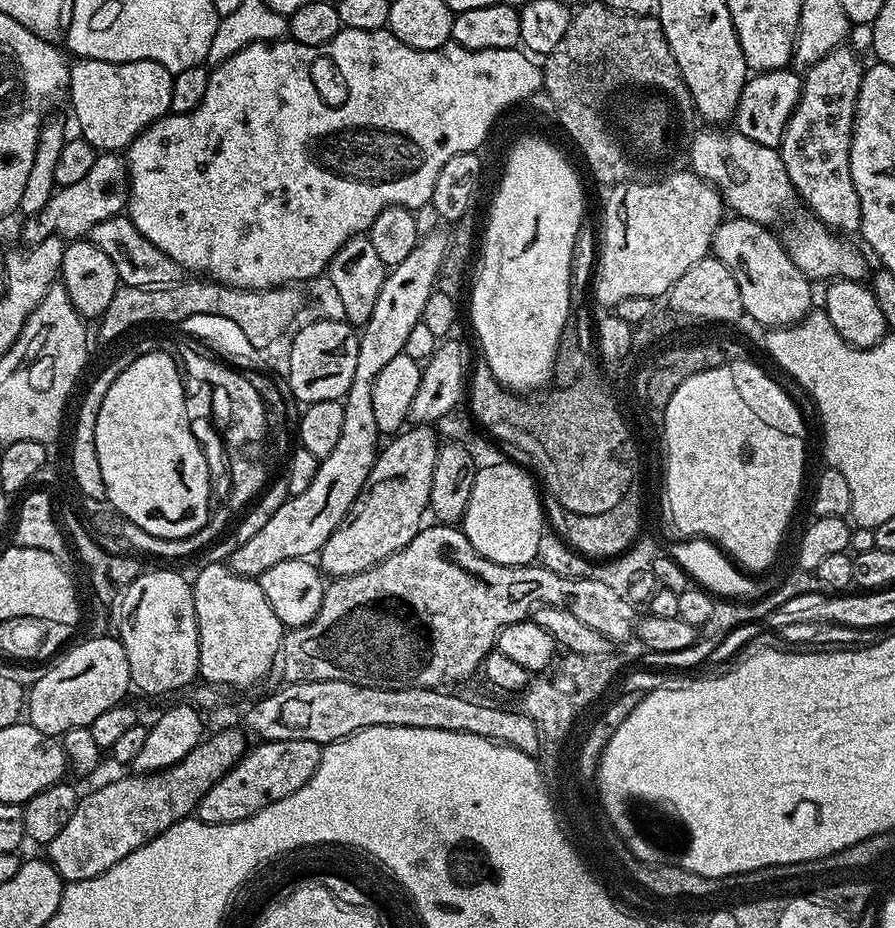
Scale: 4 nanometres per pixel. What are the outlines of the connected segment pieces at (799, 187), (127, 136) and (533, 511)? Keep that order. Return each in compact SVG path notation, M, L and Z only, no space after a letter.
M848 46L834 49L805 71L800 101L778 149L782 166L786 166L786 174L790 174L790 182L805 207L827 228L841 234L860 231L858 190L854 190L854 178L850 176L850 146L858 90L865 71L865 65L860 65Z
M75 59L69 65L70 104L80 130L81 139L90 142L100 152L118 152L127 149L132 140L154 121L170 111L170 97L173 94L173 78L164 66L156 61L131 60L128 63L112 63L102 59Z
M516 464L477 467L474 490L470 490L470 502L466 504L462 521L463 534L477 554L490 562L510 566L533 563L538 542L542 542L546 530L541 489L532 472Z

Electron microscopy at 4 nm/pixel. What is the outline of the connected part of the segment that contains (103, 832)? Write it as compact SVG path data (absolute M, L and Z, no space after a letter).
M239 727L237 728L224 728L213 736L211 733L201 740L197 748L190 750L190 754L182 758L182 762L170 766L164 772L127 774L128 776L122 777L121 780L112 780L109 784L94 789L89 796L81 795L76 801L74 814L70 814L70 822L66 822L61 832L46 845L46 859L55 866L65 882L94 878L110 870L110 866L122 862L122 858L138 850L138 846L158 838L158 834L162 834L179 820L189 819L195 813L206 790L210 790L210 786L214 786L214 782L225 776L244 757L245 752L249 751L249 737Z

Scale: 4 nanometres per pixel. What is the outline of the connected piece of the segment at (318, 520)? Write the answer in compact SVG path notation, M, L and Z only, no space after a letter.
M435 230L419 237L414 250L410 250L410 254L406 254L406 258L402 258L402 262L398 262L384 279L382 290L378 290L378 302L374 302L374 314L370 314L370 318L362 325L362 331L359 333L358 366L354 366L354 382L350 382L350 390L343 399L342 438L338 438L338 446L334 446L334 450L330 450L330 454L317 463L314 482L310 482L310 486L306 486L306 490L302 490L302 494L289 496L288 500L275 511L270 522L267 522L266 526L259 530L254 538L247 539L246 542L233 547L232 557L227 557L226 563L238 575L259 578L266 570L278 566L278 562L286 562L290 558L303 560L315 557L319 553L320 547L330 538L330 534L334 534L334 530L338 530L338 526L348 517L348 511L358 498L382 444L382 434L378 430L378 422L374 422L372 383L376 375L393 358L402 355L410 332L423 321L426 298L430 298L430 294L437 287L440 267L448 249L449 233L442 231Z

